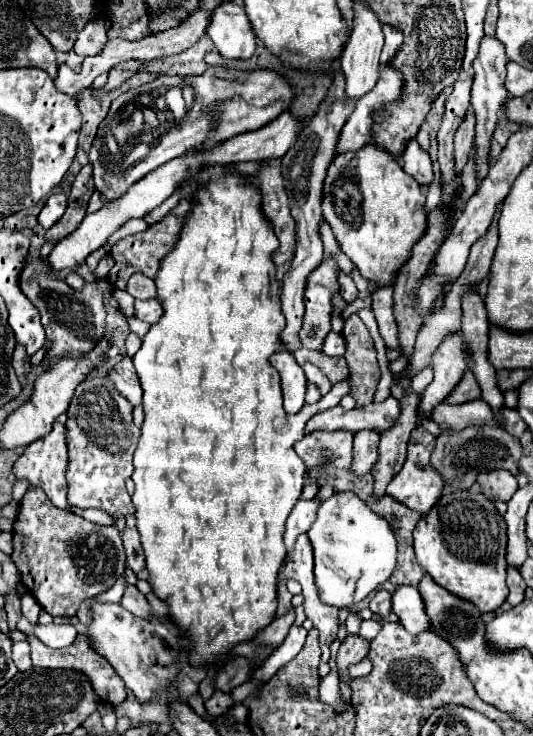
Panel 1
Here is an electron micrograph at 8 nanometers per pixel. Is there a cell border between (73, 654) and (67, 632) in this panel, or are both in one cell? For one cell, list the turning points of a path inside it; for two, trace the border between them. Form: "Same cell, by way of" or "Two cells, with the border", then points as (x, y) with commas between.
Two cells, with the border (28, 635), (36, 635), (40, 641), (43, 641), (52, 649), (68, 647), (79, 635)

